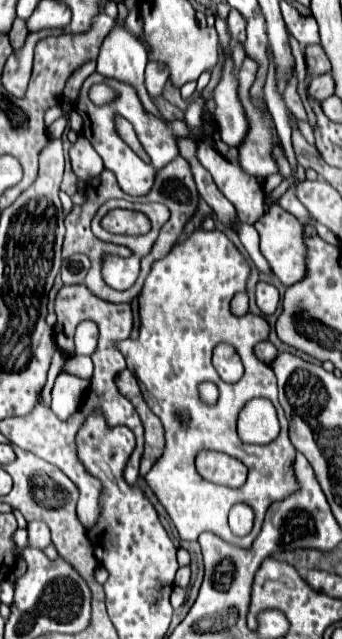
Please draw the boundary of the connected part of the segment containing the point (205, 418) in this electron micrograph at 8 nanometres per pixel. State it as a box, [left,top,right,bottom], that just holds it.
[117,230,295,548]

